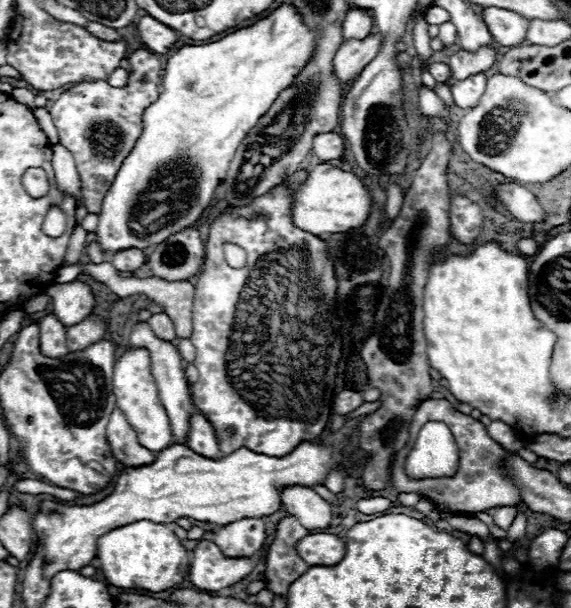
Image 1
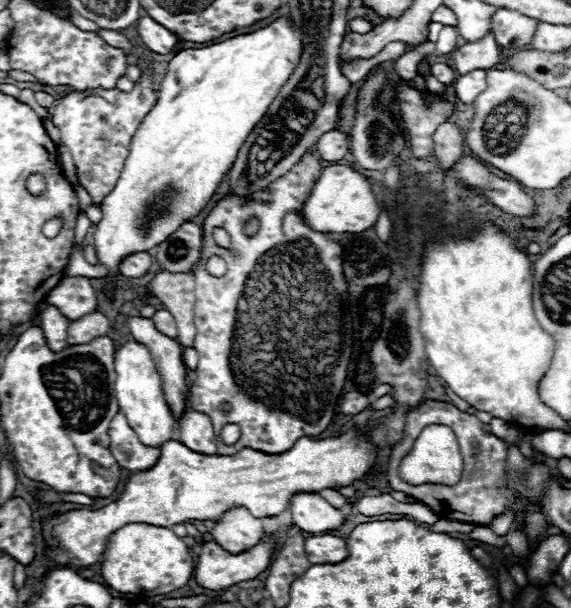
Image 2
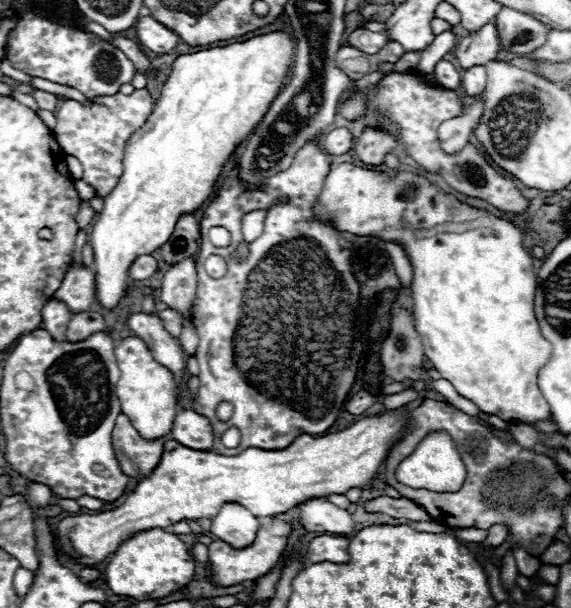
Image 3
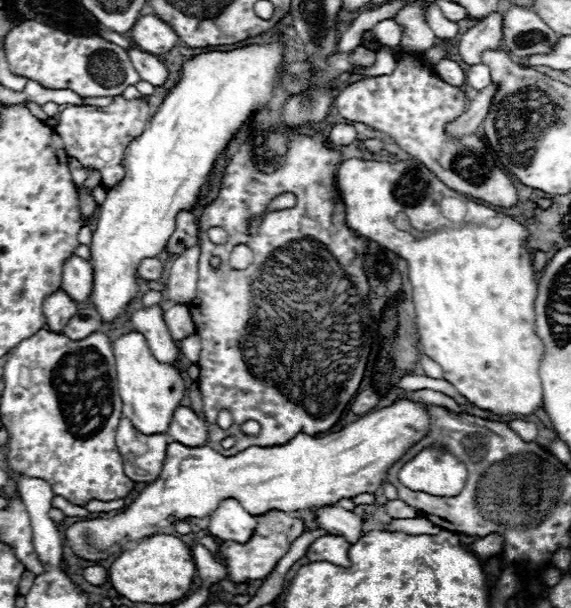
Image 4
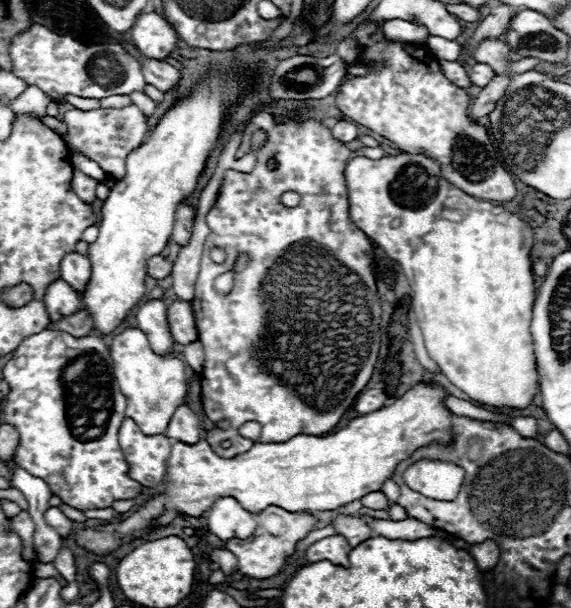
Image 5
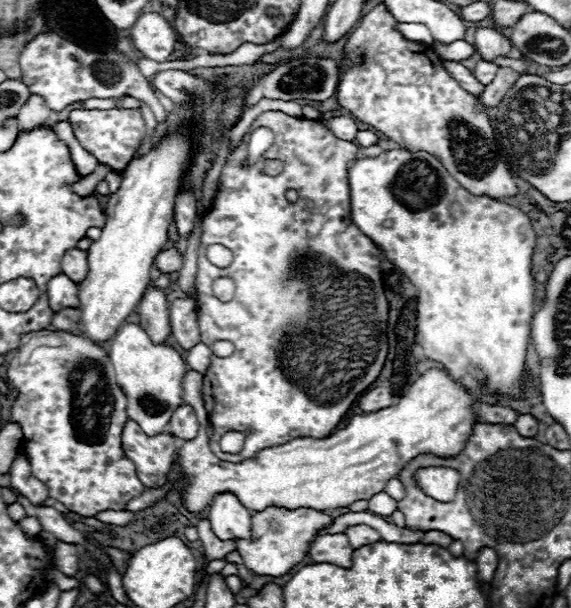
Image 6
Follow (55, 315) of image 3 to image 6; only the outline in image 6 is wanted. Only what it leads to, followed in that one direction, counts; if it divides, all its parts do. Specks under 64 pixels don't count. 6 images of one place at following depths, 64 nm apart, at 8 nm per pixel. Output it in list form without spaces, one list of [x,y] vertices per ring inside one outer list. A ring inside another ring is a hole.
[[[64,272],[50,278],[50,282],[48,282],[48,302],[50,302],[50,308],[54,312],[58,312],[60,308],[78,308],[80,300],[78,300],[76,282],[72,282]]]

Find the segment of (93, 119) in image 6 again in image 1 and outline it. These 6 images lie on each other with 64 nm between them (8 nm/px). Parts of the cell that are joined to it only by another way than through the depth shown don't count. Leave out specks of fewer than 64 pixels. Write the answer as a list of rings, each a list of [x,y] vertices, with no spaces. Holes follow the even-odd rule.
[[[136,50],[128,62],[132,66],[132,74],[126,88],[112,88],[102,80],[80,84],[66,90],[56,102],[52,102],[52,106],[48,106],[52,122],[60,134],[60,144],[66,146],[74,156],[88,212],[100,212],[102,198],[110,190],[124,158],[130,154],[140,136],[144,110],[160,94],[158,82],[162,66],[158,58],[148,50]]]

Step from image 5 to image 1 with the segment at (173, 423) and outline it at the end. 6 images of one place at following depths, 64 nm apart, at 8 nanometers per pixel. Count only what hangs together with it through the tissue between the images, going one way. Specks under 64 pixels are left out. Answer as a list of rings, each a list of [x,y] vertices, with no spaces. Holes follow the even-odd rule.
[[[198,412],[194,416],[190,416],[190,430],[188,430],[186,446],[200,456],[208,456],[208,458],[222,458],[224,456],[218,450],[218,442],[216,442],[212,424]]]

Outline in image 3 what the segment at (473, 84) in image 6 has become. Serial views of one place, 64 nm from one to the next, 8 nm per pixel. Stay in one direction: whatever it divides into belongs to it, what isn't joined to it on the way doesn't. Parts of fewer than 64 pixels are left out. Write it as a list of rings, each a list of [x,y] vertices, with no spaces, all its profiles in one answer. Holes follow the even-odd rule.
[[[440,60],[434,68],[434,76],[440,84],[444,84],[446,88],[458,88],[460,86],[460,72],[458,68],[448,62],[448,60]]]

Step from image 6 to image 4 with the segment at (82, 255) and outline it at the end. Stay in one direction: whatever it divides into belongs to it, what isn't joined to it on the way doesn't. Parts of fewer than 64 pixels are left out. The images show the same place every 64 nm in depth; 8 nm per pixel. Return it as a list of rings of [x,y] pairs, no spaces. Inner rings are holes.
[[[72,254],[62,268],[62,288],[80,304],[86,302],[92,292],[92,264],[88,260],[82,260],[80,256]]]

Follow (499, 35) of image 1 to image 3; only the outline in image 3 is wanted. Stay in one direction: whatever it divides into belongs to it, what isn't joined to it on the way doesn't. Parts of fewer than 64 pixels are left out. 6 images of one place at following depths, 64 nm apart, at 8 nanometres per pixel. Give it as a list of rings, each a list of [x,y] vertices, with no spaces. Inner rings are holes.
[[[502,8],[496,16],[496,26],[500,28],[500,42],[510,48],[518,42],[518,56],[530,54],[548,38],[548,26],[530,14],[518,12],[514,8]]]

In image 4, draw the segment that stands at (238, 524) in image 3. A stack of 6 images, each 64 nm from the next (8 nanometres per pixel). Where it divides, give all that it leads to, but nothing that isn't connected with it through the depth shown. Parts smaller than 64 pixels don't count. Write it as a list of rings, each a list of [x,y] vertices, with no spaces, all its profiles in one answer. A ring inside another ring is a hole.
[[[226,498],[210,514],[208,530],[220,540],[248,542],[256,530],[256,516],[246,512],[238,500]]]

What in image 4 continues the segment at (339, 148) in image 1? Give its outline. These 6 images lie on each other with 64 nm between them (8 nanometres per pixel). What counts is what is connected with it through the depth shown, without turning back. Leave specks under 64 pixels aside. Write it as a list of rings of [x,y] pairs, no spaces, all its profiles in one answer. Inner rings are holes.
[[[336,124],[330,132],[328,132],[328,140],[332,142],[334,148],[340,148],[340,146],[348,146],[356,140],[356,130],[354,126],[350,124]]]

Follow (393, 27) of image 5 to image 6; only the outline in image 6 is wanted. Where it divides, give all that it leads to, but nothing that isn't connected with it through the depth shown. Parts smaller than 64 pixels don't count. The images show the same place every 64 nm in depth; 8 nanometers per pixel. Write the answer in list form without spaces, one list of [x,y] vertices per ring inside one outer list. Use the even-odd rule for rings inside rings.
[[[400,22],[400,32],[404,32],[404,36],[408,36],[408,40],[432,44],[432,34],[428,32],[428,28],[424,24],[404,24],[404,22]]]

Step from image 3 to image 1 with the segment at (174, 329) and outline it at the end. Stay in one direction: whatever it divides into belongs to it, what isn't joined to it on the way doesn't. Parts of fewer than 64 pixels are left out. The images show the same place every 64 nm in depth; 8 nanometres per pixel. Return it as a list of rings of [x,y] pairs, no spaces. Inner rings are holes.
[[[160,312],[160,314],[154,314],[150,320],[148,320],[150,328],[156,332],[156,336],[164,338],[164,340],[174,340],[176,338],[176,330],[174,330],[174,322],[170,320],[170,316],[166,312]]]

